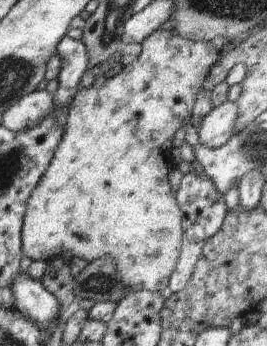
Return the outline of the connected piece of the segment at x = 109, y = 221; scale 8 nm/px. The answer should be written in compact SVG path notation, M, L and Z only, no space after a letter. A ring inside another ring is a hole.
M175 29L155 30L141 44L141 53L132 64L123 66L122 70L119 70L119 73L114 73L112 76L108 73L106 82L101 87L90 86L88 88L81 88L75 94L73 101L70 103L70 110L65 118L62 138L56 147L51 163L28 199L21 230L22 253L30 257L32 261L46 262L52 257L59 256L68 262L73 257L79 257L79 259L86 259L92 262L103 256L112 257L116 263L120 283L127 294L137 290L149 290L160 293L160 291L168 287L170 275L175 271L182 246L183 228L182 213L167 177L171 169L175 167L173 156L171 155L171 151L174 148L173 136L181 125L191 122L192 109L194 108L197 94L203 90L203 81L205 81L205 78L209 75L209 70L217 63L217 59L221 55L221 52L215 49L211 42L185 39Z

